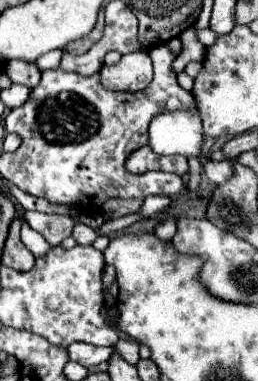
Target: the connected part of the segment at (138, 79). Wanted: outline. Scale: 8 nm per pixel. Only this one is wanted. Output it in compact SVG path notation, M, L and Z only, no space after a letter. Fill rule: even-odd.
M144 51L122 55L116 65L100 69L100 85L108 91L144 91L152 81L152 61Z

